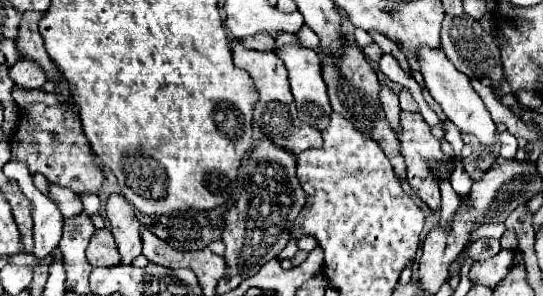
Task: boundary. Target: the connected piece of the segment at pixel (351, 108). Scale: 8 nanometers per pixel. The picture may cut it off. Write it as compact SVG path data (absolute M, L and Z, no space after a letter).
M345 41L345 53L341 57L323 57L321 51L319 51L319 57L323 63L323 79L325 79L325 85L329 89L329 101L331 101L333 111L341 113L345 119L355 123L359 131L369 133L369 137L373 137L379 143L379 147L383 149L383 153L389 157L397 177L407 179L405 161L399 153L399 141L397 141L391 125L387 123L385 113L383 113L381 103L379 103L381 83L377 79L377 73L373 71L373 67L367 63L365 55L359 49L355 49L353 43Z

